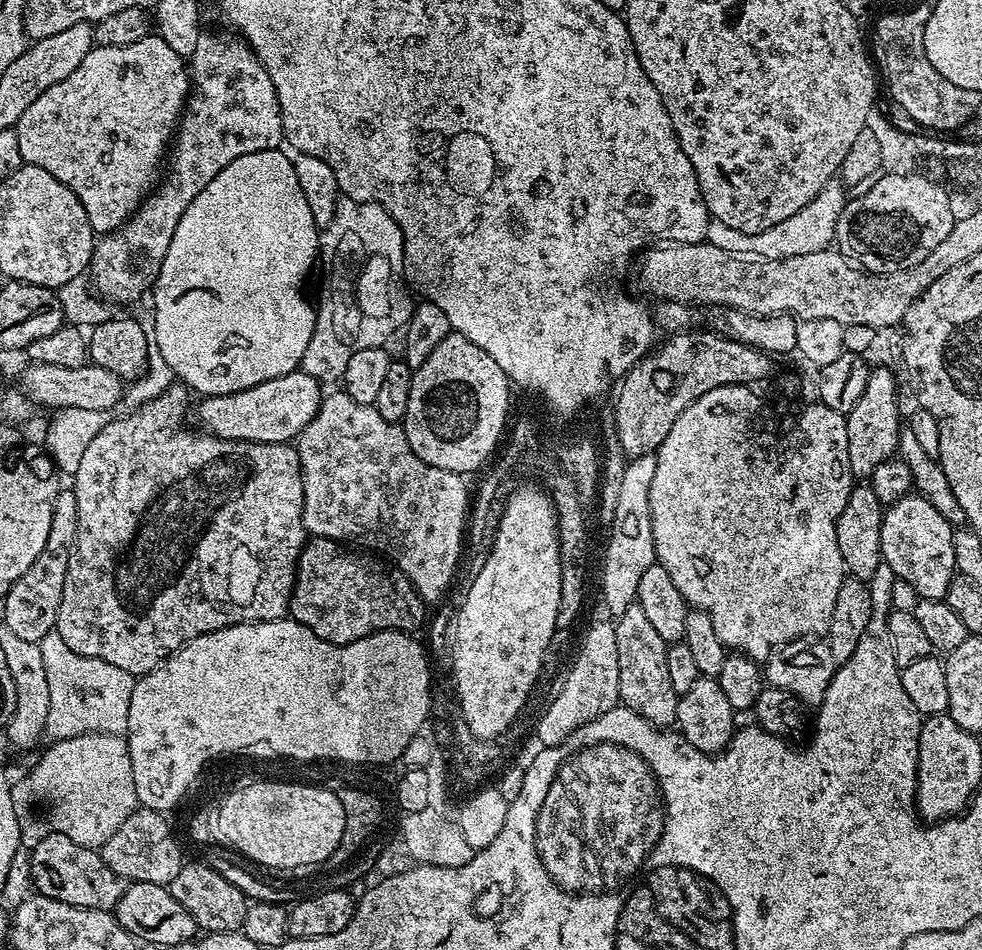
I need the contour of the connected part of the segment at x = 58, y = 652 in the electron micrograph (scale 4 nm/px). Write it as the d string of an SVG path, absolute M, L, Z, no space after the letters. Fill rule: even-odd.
M54 630L50 634L46 634L46 638L40 640L39 646L42 650L42 662L46 662L46 682L50 682L50 714L46 714L46 726L44 727L49 741L55 742L65 740L66 738L74 738L87 732L108 732L111 736L127 733L128 715L130 714L130 694L134 694L137 677L130 675L126 670L118 670L118 666L110 666L110 662L102 662L93 656L74 654L74 650L70 650L70 646L66 646L66 642L62 642L62 638Z

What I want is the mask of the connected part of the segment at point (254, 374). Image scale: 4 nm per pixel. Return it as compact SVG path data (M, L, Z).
M267 148L254 154L242 154L242 158L234 158L234 162L230 162L230 166L222 169L204 187L202 194L198 194L198 198L190 202L186 214L182 214L178 222L178 230L174 230L174 238L170 238L170 250L166 250L166 258L162 258L162 270L151 293L152 304L156 307L154 342L162 358L166 358L173 377L187 385L193 393L200 392L201 397L234 394L238 390L258 386L258 382L270 382L270 378L282 378L282 374L297 371L306 354L306 346L310 346L310 338L312 331L316 329L318 317L312 313L311 306L304 301L304 296L300 293L300 283L312 268L316 248L318 252L318 229L314 222L314 214L310 214L306 194L302 194L302 186L298 186L298 174L294 174L292 165L293 157L287 154L289 155L287 151L280 148Z

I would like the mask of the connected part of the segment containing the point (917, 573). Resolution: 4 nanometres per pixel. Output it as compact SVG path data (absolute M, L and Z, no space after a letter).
M915 494L906 495L900 501L884 508L882 530L880 531L882 534L880 554L883 563L890 570L894 570L896 578L910 582L911 586L917 590L919 599L943 600L944 595L950 590L952 577L957 575L954 562L953 531L953 525L949 524L946 518L942 518L942 514L938 514L938 510L934 510L934 506L930 506L930 502L926 502L926 498Z

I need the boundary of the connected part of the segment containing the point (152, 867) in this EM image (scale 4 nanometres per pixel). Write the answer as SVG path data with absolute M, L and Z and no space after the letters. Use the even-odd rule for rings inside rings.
M137 807L136 811L129 814L126 822L106 838L98 851L100 857L118 874L125 882L137 884L138 882L154 882L155 884L168 885L174 882L178 870L186 862L186 856L180 853L180 844L172 833L172 828L167 824L165 817L159 812L149 808Z

